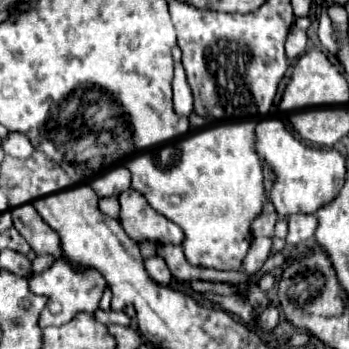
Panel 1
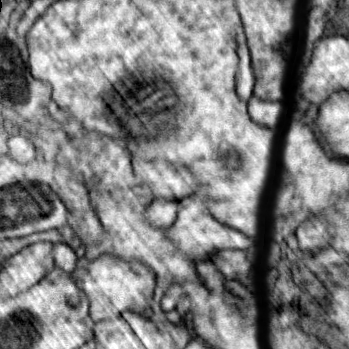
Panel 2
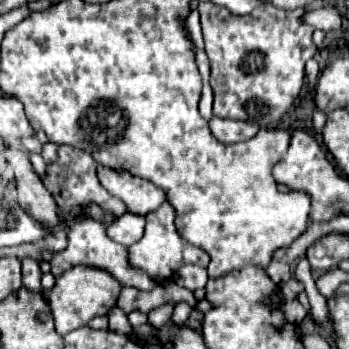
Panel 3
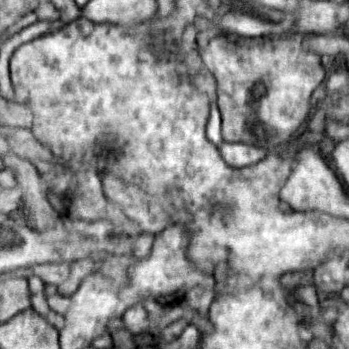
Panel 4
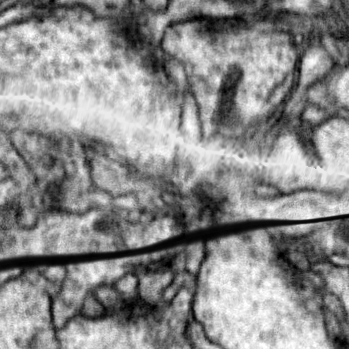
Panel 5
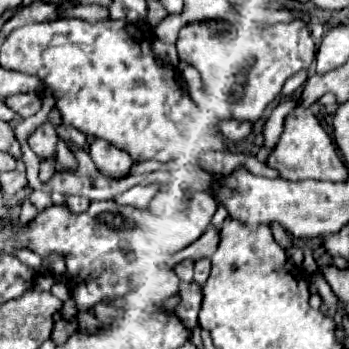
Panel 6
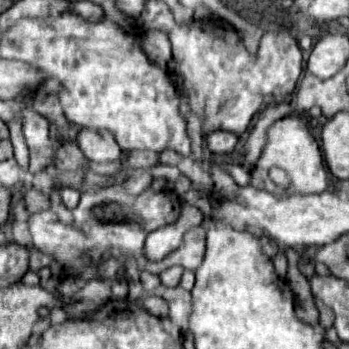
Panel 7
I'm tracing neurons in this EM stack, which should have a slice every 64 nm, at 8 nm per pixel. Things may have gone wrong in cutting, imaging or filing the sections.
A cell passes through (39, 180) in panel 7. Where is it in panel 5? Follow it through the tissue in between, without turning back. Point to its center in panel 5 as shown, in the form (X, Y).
(40, 167)

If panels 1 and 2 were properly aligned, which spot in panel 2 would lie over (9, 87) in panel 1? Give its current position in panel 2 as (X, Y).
(64, 62)

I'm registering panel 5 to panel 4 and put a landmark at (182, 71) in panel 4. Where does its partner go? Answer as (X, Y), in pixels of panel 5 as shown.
(157, 56)

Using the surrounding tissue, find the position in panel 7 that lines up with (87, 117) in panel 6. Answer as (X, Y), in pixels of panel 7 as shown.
(78, 111)

